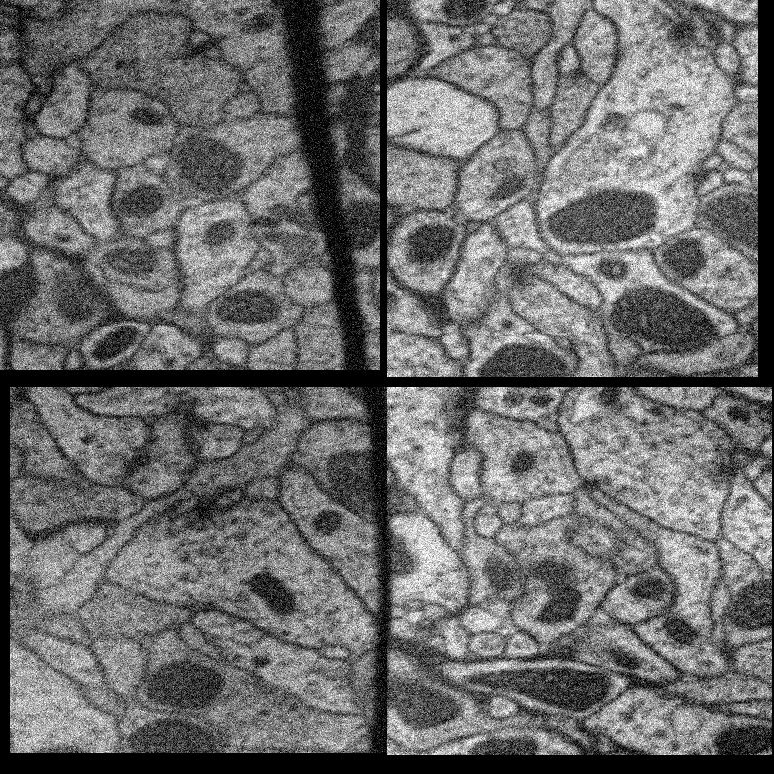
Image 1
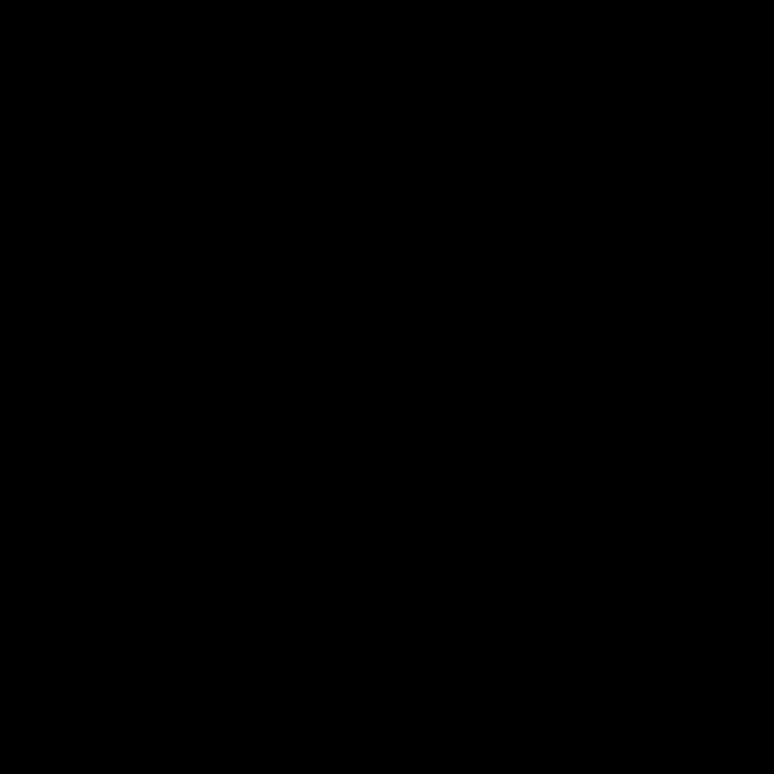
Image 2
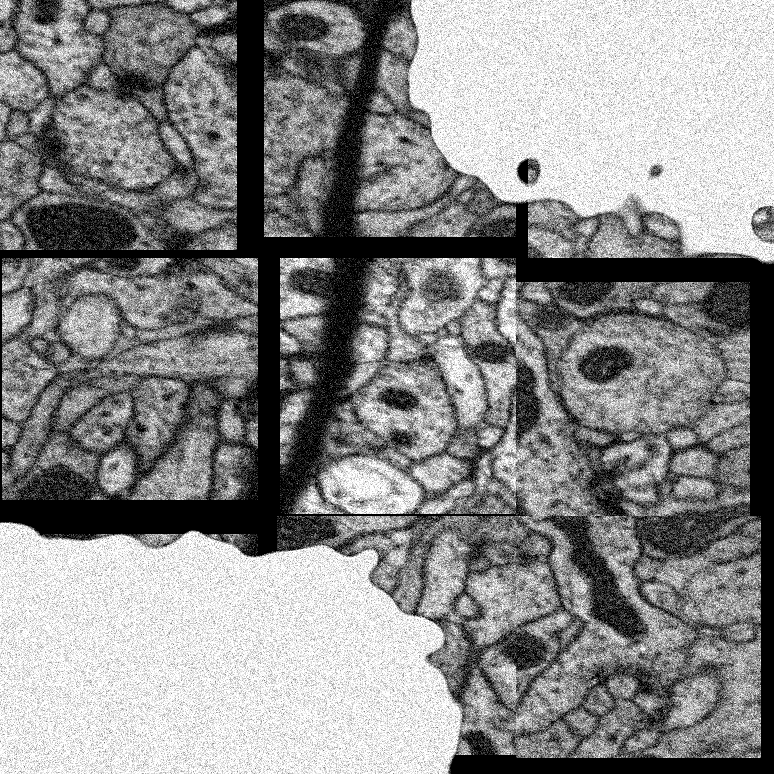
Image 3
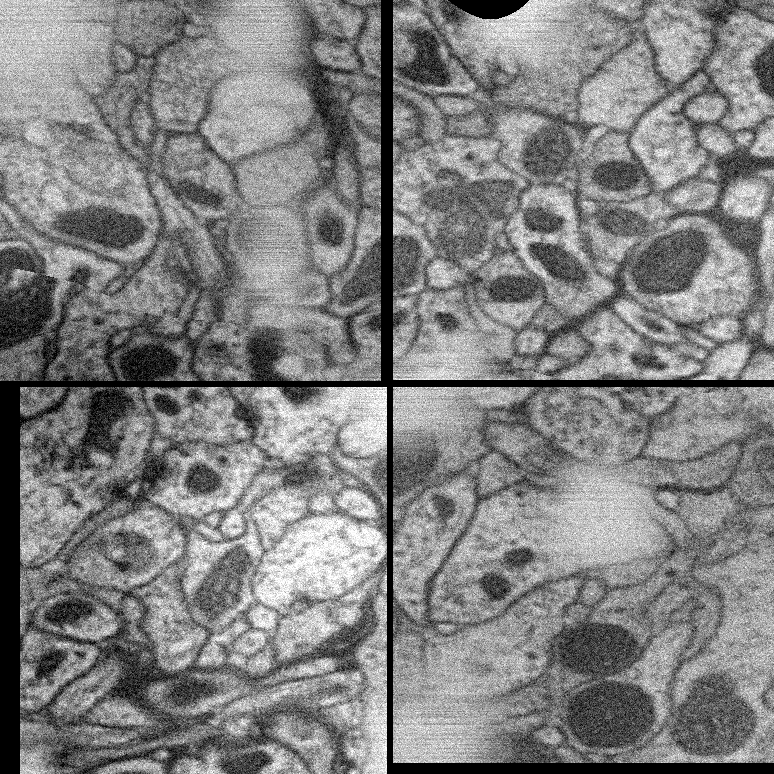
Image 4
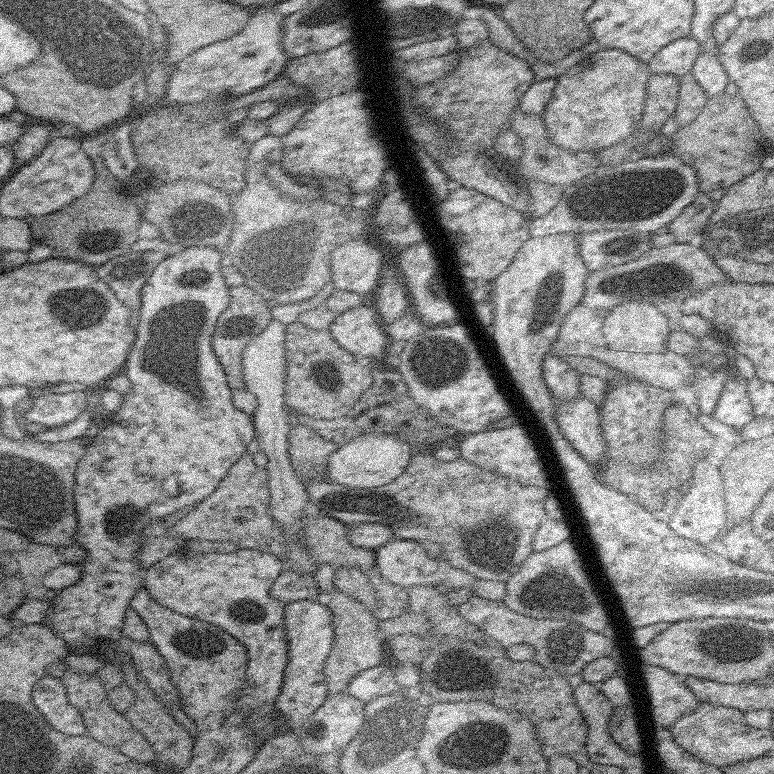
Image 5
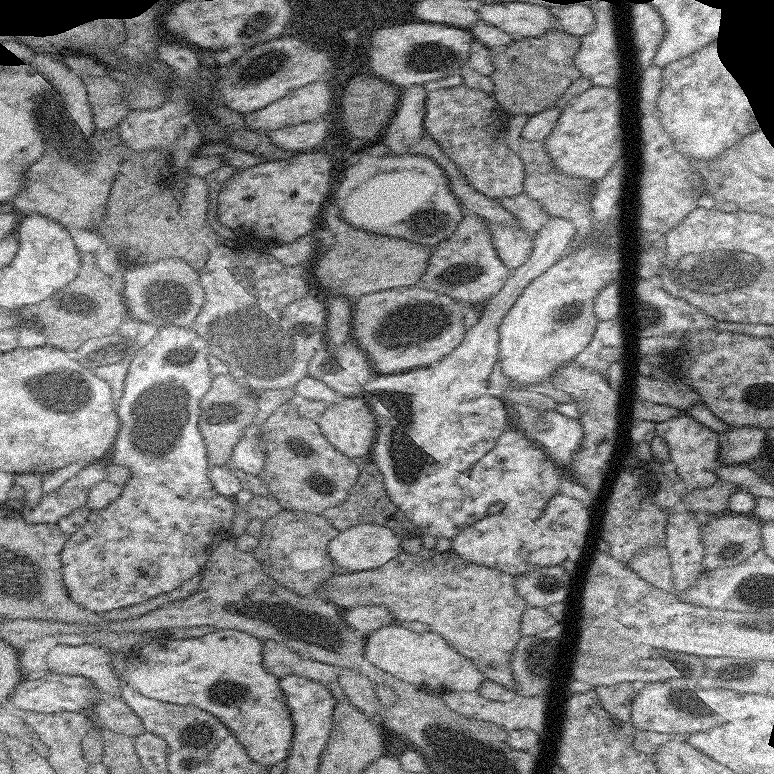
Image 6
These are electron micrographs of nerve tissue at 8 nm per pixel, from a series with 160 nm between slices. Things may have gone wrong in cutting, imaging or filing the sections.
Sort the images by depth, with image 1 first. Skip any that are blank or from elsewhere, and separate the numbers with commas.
1, 4, 6, 5, 3

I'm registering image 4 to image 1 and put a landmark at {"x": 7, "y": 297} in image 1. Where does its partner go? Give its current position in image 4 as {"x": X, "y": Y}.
{"x": 738, "y": 257}

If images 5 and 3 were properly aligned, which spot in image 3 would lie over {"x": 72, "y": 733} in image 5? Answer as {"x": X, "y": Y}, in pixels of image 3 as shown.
{"x": 636, "y": 747}

